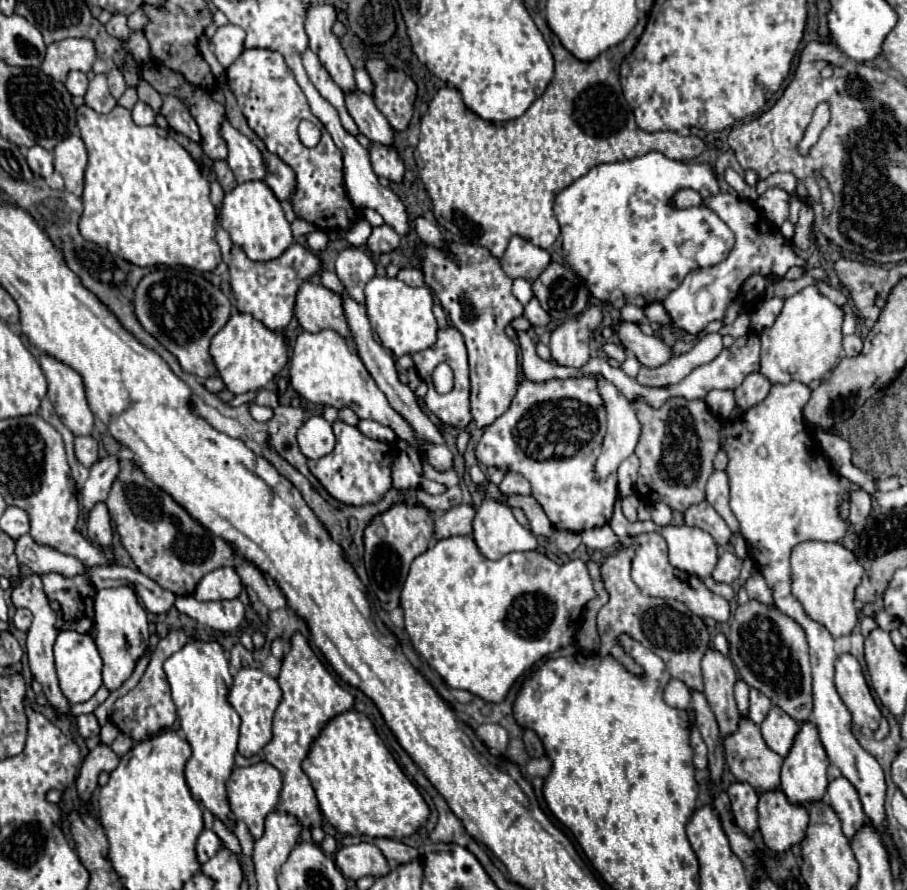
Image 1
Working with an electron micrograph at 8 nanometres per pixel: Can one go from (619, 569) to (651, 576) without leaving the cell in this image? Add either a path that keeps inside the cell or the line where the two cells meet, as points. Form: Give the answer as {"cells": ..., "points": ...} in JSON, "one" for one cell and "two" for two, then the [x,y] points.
{"cells":"two","points":[[621,547],[631,547],[634,550],[630,575],[637,588],[645,596],[678,600],[683,602],[691,612],[704,619]]}

